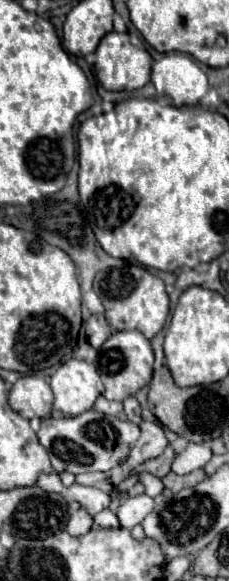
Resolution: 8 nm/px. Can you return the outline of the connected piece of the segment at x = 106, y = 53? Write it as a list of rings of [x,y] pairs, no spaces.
[[[109,32],[107,36],[103,36],[95,56],[97,56],[97,60],[95,60],[95,74],[97,74],[97,80],[103,84],[105,90],[125,90],[125,92],[139,90],[151,78],[153,58],[149,56],[149,52],[145,48],[133,46],[127,32],[123,32],[123,34]]]

